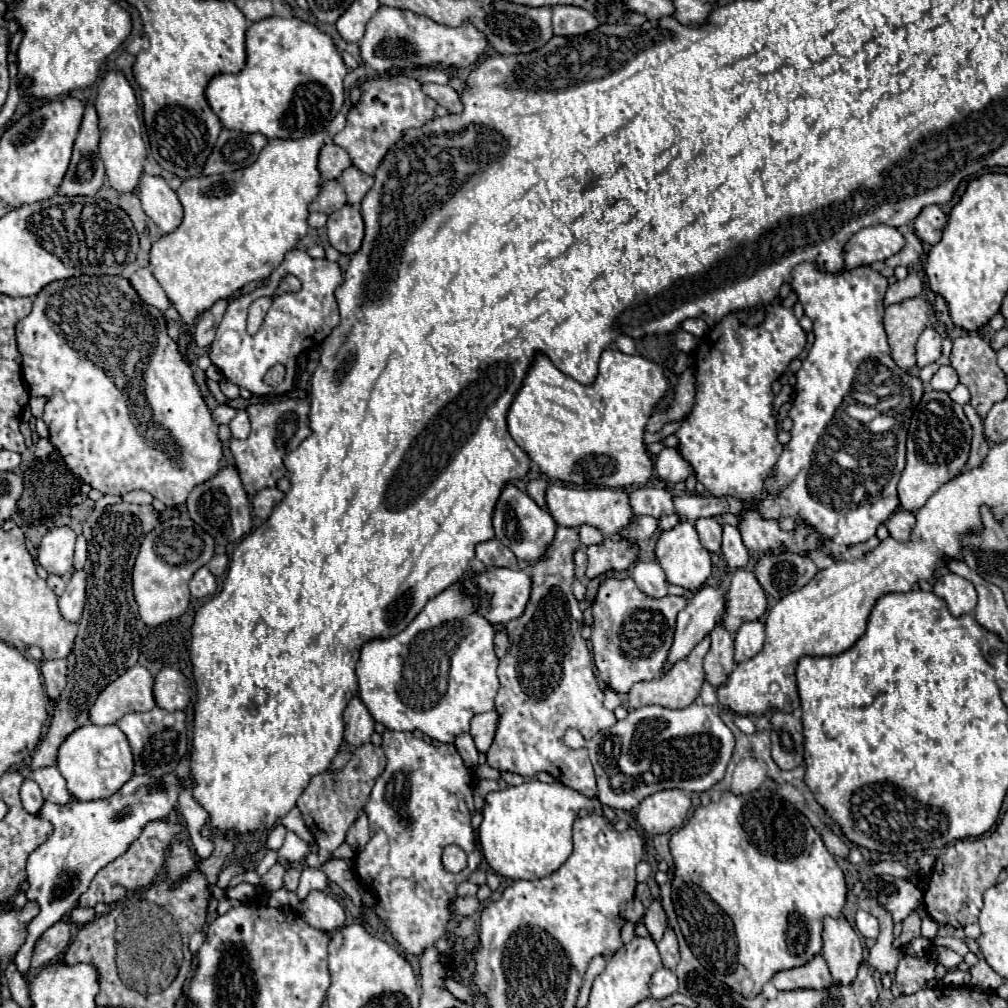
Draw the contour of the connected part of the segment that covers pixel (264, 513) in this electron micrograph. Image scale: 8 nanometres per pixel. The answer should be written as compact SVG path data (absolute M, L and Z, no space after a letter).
M261 489L261 491L253 497L253 501L251 501L253 513L255 513L261 521L265 521L265 519L269 517L273 505L277 505L281 499L283 499L283 493L281 493L279 489Z

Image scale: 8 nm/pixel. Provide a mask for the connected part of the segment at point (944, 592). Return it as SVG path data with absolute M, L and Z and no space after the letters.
M945 573L935 579L933 593L945 599L949 611L959 617L973 613L977 607L977 591L971 581L955 575L955 573Z

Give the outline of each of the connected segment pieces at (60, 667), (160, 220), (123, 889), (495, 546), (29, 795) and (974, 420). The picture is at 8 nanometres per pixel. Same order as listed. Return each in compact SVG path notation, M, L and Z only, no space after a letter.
M43 659L43 683L45 683L45 691L51 699L57 699L59 693L65 687L65 673L67 673L67 665L65 659L55 659L55 661L45 661Z
M141 175L139 189L143 211L163 231L163 235L171 233L173 229L177 229L177 225L181 225L183 209L177 193L161 177Z
M151 821L149 825L145 825L143 833L139 835L137 841L133 841L133 845L121 855L115 859L115 863L109 863L107 867L103 867L91 887L87 889L87 893L83 893L79 897L79 907L93 907L95 903L115 903L119 901L121 897L125 897L129 891L135 891L135 889L141 889L141 887L149 887L153 883L153 879L157 877L163 861L165 861L165 851L167 847L171 845L171 839L181 831L179 825L175 823L167 823L167 821Z
M491 539L491 541L485 541L485 543L479 543L477 549L477 559L489 567L489 569L497 569L497 567L515 567L517 565L517 557L505 547L501 545L497 539Z
M25 779L21 785L21 801L27 813L37 815L37 809L41 809L41 801L45 801L41 797L41 789L37 789L37 783L33 779Z
M965 405L965 415L969 417L971 425L973 425L973 443L971 443L971 457L965 465L965 469L971 469L975 465L979 465L983 461L983 457L987 455L989 447L987 447L987 441L983 437L983 423L981 423L981 417L977 415L977 411L971 407L971 405Z

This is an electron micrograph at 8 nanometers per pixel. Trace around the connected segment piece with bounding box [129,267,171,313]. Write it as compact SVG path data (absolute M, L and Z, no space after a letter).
M149 267L137 269L137 271L129 277L129 281L131 281L133 289L139 293L139 297L141 297L145 303L157 307L157 309L163 311L163 313L171 307L165 291L163 291L161 285L157 283L157 279L153 277L153 273L151 273Z

